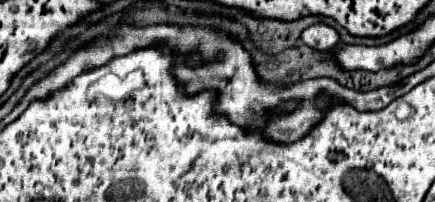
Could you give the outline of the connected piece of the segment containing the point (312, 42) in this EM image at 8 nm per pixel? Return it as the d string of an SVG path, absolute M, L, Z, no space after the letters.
M315 23L311 27L307 27L303 33L301 33L301 41L313 49L331 49L333 45L337 45L339 41L339 35L333 27L325 25L325 23Z

